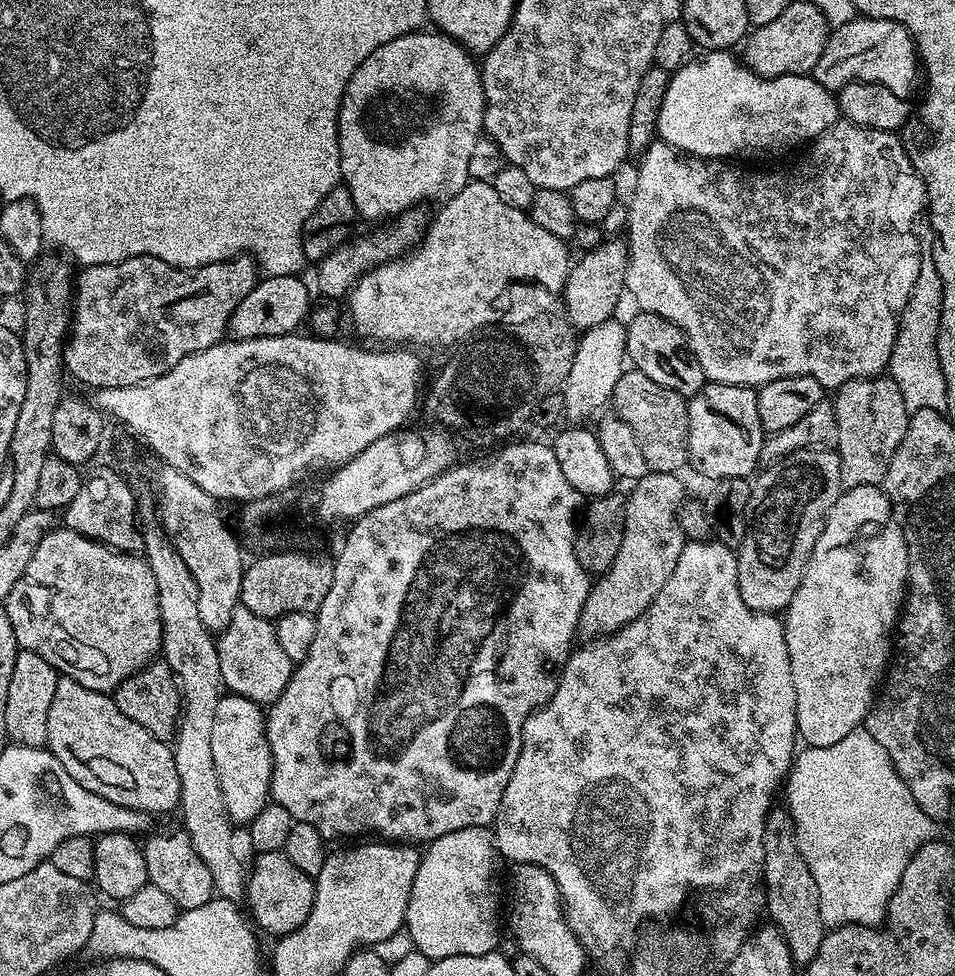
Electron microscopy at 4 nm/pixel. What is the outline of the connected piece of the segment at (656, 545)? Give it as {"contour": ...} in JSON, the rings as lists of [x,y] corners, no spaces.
{"contour":[[[650,472],[631,485],[632,497],[624,505],[626,526],[618,558],[588,589],[588,597],[582,606],[581,637],[603,638],[620,631],[634,622],[654,602],[658,590],[670,582],[674,566],[678,566],[678,554],[682,554],[686,539],[679,524],[677,509],[686,500],[684,484],[674,472]]]}

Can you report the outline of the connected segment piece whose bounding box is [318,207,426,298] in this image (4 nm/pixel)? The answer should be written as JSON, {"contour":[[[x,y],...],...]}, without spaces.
{"contour":[[[419,207],[409,208],[408,211],[400,213],[391,221],[392,228],[372,232],[369,236],[358,237],[357,235],[351,243],[344,244],[335,252],[330,253],[325,260],[319,261],[320,292],[324,298],[340,295],[343,297],[365,272],[411,252],[420,243],[426,231],[426,216],[424,220],[420,211]]]}

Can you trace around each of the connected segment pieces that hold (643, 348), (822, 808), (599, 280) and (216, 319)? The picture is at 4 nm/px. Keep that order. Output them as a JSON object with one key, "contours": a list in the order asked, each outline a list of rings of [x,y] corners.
{"contours":[[[[637,311],[635,315],[632,321],[627,321],[625,334],[626,356],[631,367],[646,374],[646,378],[654,378],[654,382],[666,386],[666,390],[674,390],[685,398],[695,396],[704,387],[706,377],[682,329],[658,314]]],[[[866,730],[852,731],[846,734],[840,742],[836,742],[832,746],[822,746],[821,748],[805,747],[803,750],[797,751],[791,769],[786,777],[786,792],[787,788],[788,801],[786,801],[786,807],[788,813],[792,815],[792,827],[796,837],[796,845],[806,862],[806,866],[810,866],[810,874],[814,874],[814,882],[818,882],[820,913],[822,914],[825,925],[883,925],[888,914],[888,903],[892,895],[896,892],[896,887],[900,885],[900,879],[906,870],[906,866],[911,862],[914,854],[921,846],[926,842],[937,839],[937,821],[929,818],[922,810],[922,806],[918,806],[918,802],[914,802],[914,794],[910,794],[910,790],[906,786],[904,779],[896,774],[896,768],[890,762],[890,754],[886,754],[886,750],[882,750],[882,746],[878,746],[878,742],[874,742],[874,738]]],[[[605,239],[594,250],[583,253],[580,261],[573,263],[568,269],[568,277],[564,283],[562,299],[563,311],[573,329],[585,330],[598,326],[617,315],[616,307],[620,304],[620,295],[626,292],[628,279],[628,246],[623,239]]],[[[241,254],[233,256],[230,260],[219,260],[213,264],[203,264],[201,268],[175,268],[166,262],[162,262],[153,256],[135,256],[126,258],[117,264],[90,264],[83,269],[80,277],[74,280],[74,303],[72,305],[72,322],[70,325],[70,339],[64,346],[64,366],[69,377],[81,380],[84,384],[89,384],[92,390],[97,388],[125,388],[135,384],[145,384],[147,380],[158,378],[166,374],[182,358],[186,358],[195,352],[206,350],[210,346],[221,343],[228,332],[228,323],[234,314],[234,310],[250,290],[258,283],[258,265],[251,256]]]]}

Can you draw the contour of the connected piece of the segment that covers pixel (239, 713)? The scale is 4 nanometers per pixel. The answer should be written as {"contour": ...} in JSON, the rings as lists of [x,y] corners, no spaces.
{"contour":[[[221,695],[217,717],[214,718],[211,749],[228,816],[237,825],[247,826],[258,810],[270,803],[272,794],[272,751],[268,741],[265,709],[245,697]]]}

